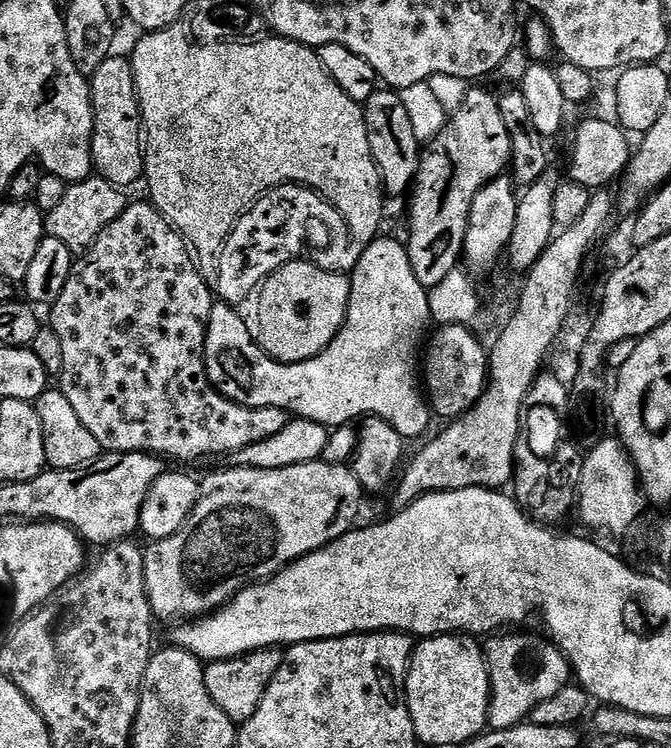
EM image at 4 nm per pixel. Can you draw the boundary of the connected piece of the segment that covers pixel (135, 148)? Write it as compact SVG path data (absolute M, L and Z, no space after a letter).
M113 54L98 66L90 78L92 89L92 162L99 179L109 180L113 186L128 190L131 184L141 183L144 176L144 149L140 99L136 97L136 75L127 55Z

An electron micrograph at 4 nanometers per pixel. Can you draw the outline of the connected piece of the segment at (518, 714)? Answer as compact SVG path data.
M516 630L511 634L493 635L487 641L488 677L492 683L488 701L489 729L513 728L515 724L525 723L546 698L554 698L558 690L565 688L567 680L564 679L570 676L570 665L555 643L541 636L523 636L520 630Z

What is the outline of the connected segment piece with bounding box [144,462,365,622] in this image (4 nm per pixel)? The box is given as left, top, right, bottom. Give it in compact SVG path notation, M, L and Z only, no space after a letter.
M324 463L278 470L228 466L225 472L216 472L202 480L200 500L188 521L170 538L147 545L144 581L153 617L157 621L191 622L217 612L248 585L272 579L286 565L345 536L350 531L348 519L365 491L351 467Z

